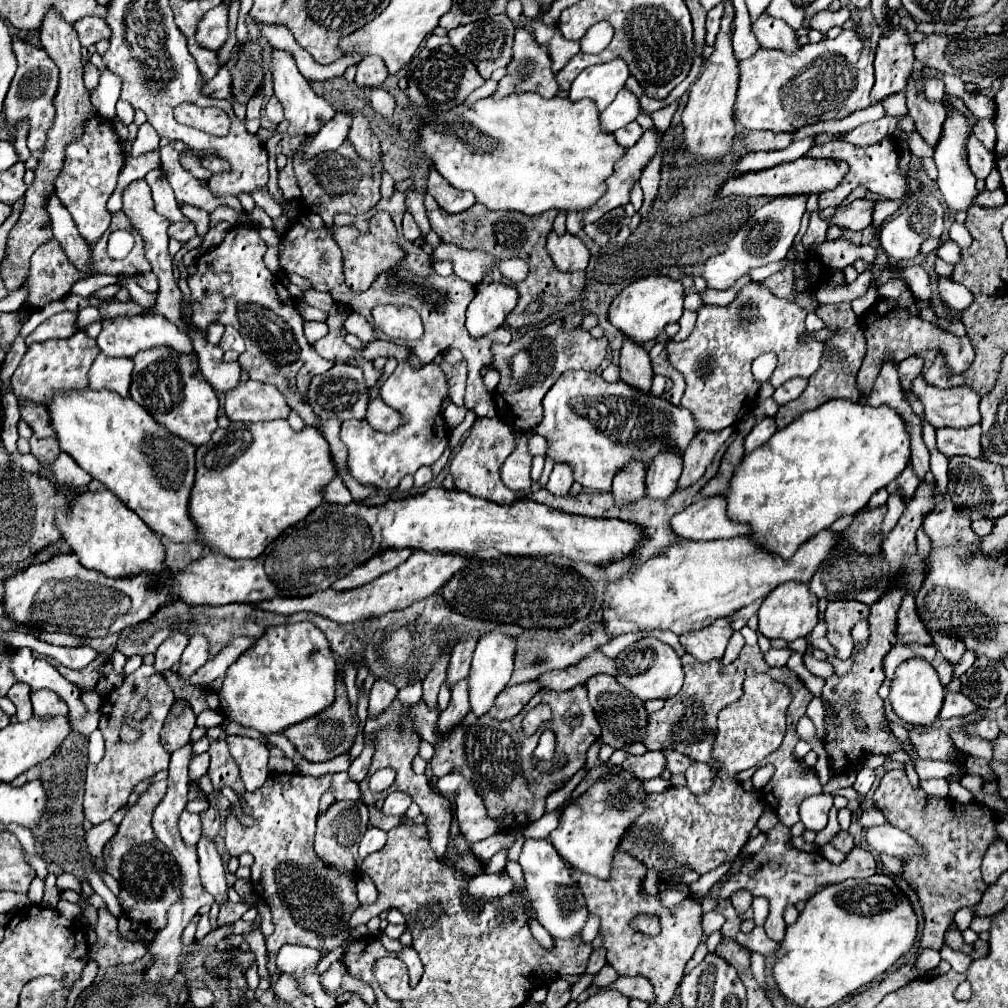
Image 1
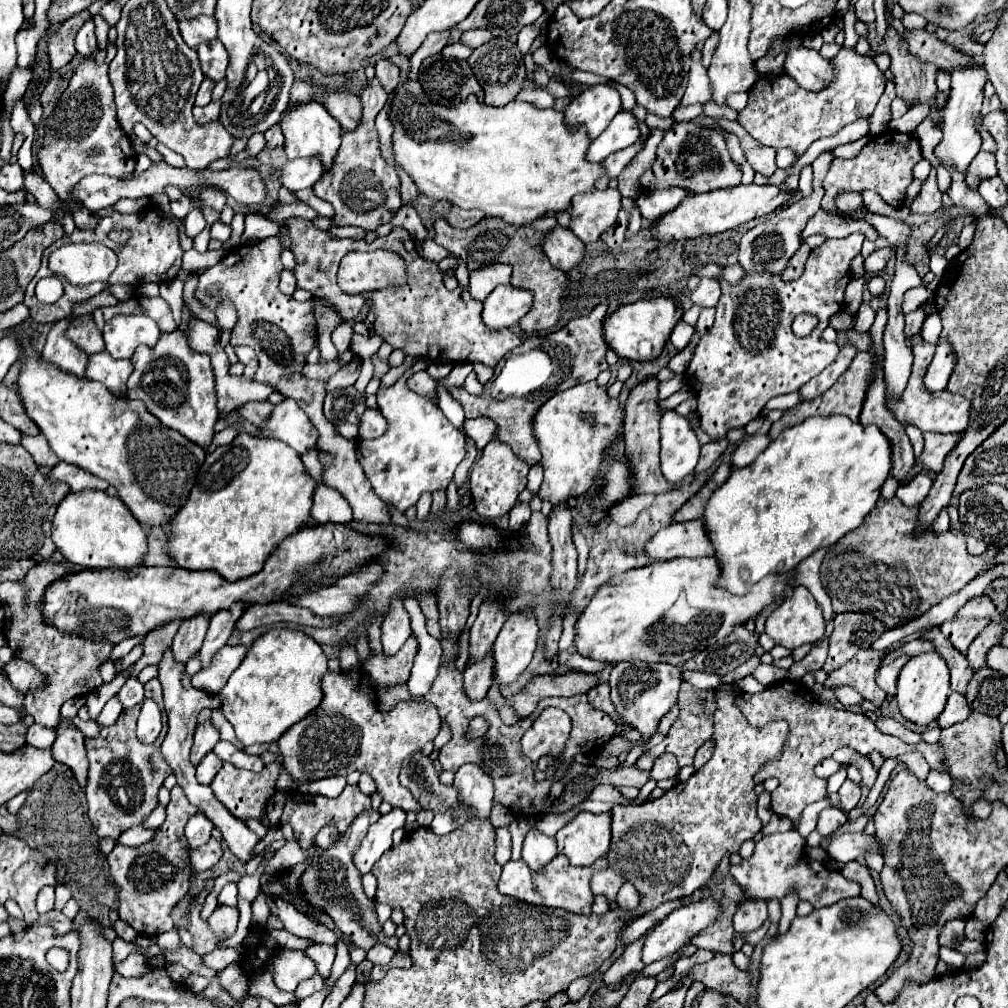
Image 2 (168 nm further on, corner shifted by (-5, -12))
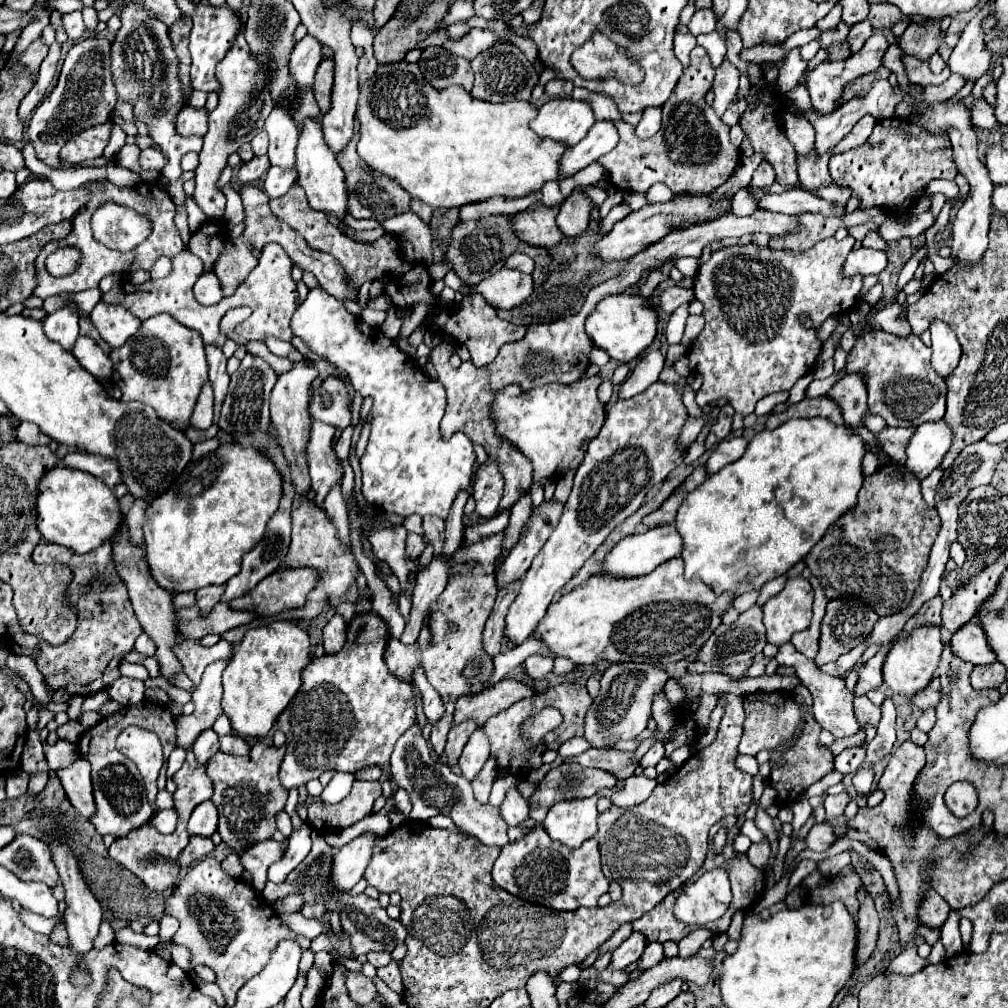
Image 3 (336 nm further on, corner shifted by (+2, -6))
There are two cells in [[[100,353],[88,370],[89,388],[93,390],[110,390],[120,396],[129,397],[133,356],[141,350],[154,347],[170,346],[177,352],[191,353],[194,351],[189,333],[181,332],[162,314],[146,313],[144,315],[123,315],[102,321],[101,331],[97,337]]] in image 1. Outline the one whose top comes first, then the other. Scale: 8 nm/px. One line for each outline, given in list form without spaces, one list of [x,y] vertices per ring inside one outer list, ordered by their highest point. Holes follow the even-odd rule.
[[[146,313],[144,315],[123,315],[102,321],[101,331],[97,337],[98,347],[105,356],[133,358],[141,350],[154,347],[170,346],[177,352],[194,351],[189,333],[181,332],[162,314]]]
[[[100,351],[88,370],[89,388],[110,390],[120,396],[129,397],[133,368],[133,358],[105,356]]]

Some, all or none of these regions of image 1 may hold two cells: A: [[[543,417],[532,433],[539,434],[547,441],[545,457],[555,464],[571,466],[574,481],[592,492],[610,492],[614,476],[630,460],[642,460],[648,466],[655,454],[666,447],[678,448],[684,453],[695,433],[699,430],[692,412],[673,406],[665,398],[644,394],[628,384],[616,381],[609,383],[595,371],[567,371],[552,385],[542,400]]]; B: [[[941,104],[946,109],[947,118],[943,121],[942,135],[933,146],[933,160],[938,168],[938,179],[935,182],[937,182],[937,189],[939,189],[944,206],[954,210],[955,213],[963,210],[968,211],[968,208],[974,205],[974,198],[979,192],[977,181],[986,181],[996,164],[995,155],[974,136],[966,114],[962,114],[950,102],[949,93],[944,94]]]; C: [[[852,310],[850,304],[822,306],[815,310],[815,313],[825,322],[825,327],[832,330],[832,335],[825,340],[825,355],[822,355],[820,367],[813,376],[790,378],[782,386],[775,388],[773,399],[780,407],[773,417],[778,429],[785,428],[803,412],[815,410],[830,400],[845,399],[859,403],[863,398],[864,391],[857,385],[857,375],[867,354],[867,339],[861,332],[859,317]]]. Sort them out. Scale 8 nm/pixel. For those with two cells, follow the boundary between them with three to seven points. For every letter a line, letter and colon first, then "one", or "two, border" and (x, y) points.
A: one
B: two, border (971, 131), (965, 144), (966, 161), (969, 170), (977, 180)
C: two, border (809, 378), (805, 387), (796, 398), (779, 405)

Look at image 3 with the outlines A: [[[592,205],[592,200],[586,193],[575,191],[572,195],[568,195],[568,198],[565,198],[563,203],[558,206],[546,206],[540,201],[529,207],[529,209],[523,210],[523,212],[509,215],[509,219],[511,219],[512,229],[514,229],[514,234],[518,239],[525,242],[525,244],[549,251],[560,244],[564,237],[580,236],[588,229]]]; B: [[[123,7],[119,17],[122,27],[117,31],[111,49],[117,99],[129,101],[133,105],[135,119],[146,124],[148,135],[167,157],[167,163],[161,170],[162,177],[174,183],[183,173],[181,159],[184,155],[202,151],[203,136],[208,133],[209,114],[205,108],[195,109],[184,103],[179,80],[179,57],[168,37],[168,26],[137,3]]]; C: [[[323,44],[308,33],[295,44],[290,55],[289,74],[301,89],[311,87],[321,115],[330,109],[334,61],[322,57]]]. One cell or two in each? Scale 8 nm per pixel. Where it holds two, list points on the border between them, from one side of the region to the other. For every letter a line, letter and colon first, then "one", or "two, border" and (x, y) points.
A: two, border (560, 205), (555, 216), (555, 225), (565, 236)
B: two, border (185, 106), (175, 115), (173, 126), (178, 133), (184, 136), (199, 135), (202, 137)
C: two, border (323, 58), (315, 69), (311, 87)

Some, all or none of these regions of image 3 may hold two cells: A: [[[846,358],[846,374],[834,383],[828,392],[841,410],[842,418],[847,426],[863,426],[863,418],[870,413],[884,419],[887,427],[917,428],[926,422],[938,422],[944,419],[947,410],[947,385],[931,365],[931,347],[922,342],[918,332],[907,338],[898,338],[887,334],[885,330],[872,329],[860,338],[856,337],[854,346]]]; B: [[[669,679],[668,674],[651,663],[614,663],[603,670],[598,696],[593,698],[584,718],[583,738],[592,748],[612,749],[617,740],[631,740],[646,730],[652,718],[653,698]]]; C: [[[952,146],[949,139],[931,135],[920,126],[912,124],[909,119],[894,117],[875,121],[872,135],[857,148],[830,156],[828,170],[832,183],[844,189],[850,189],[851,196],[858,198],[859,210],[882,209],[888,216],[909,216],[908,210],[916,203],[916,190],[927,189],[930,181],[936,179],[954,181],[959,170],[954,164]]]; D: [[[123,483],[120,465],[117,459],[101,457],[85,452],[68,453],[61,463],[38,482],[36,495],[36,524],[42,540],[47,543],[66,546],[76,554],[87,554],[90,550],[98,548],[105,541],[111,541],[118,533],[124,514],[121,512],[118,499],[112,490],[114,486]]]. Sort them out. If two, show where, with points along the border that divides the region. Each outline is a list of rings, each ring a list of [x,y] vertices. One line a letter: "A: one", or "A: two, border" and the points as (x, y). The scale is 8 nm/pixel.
A: two, border (847, 373), (858, 373), (863, 378), (868, 412)
B: one
C: one
D: two, border (59, 464), (88, 472), (98, 477), (111, 489)

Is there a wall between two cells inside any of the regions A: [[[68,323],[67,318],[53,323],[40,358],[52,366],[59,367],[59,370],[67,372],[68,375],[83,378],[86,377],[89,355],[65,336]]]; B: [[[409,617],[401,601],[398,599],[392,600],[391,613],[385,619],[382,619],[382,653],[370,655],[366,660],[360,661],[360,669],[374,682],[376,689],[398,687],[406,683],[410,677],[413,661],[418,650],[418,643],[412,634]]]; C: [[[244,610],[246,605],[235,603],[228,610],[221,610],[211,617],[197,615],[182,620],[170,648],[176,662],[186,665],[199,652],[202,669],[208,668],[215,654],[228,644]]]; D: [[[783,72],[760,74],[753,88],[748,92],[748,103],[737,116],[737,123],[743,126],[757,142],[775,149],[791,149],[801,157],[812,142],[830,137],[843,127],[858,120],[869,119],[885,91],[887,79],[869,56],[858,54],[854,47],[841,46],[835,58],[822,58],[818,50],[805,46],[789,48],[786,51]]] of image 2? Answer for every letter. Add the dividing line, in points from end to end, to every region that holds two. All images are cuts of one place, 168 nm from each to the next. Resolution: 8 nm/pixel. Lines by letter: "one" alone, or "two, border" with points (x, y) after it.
A: one
B: two, border (411, 632), (409, 637), (393, 655), (387, 656), (382, 653)
C: two, border (210, 617), (205, 634), (198, 651)
D: two, border (830, 60), (833, 77), (821, 90), (808, 90), (802, 87), (784, 71)

